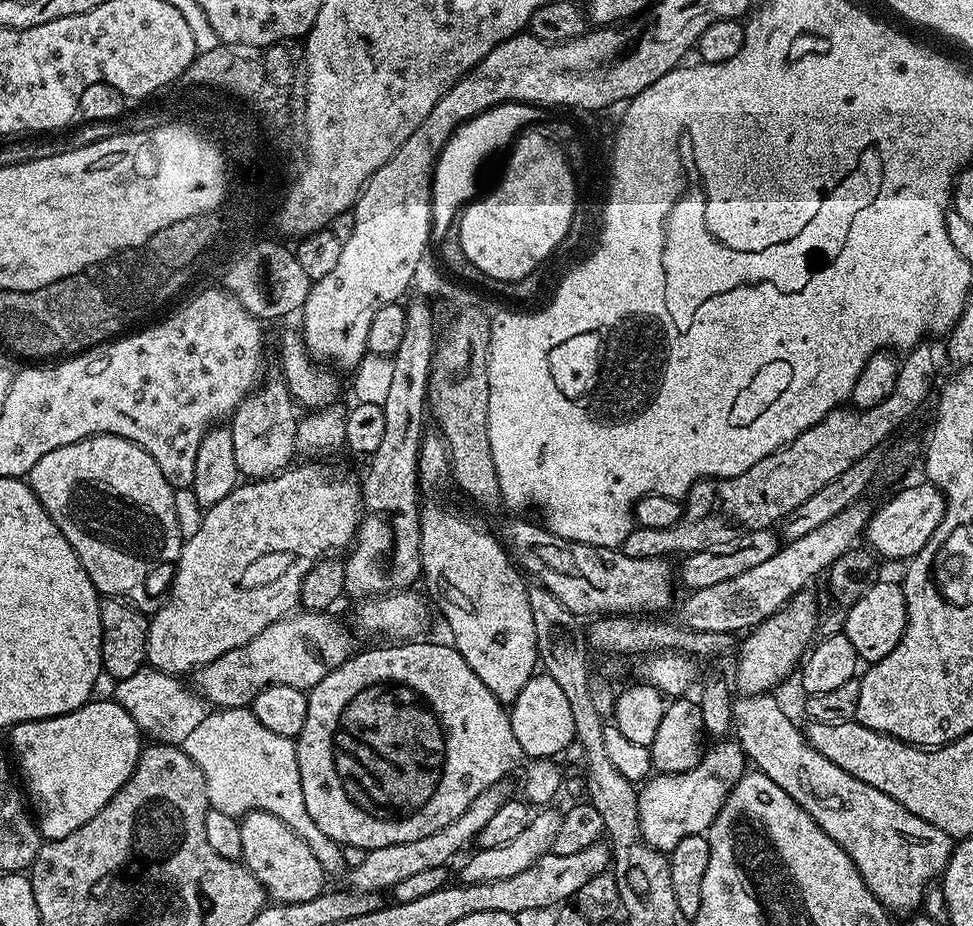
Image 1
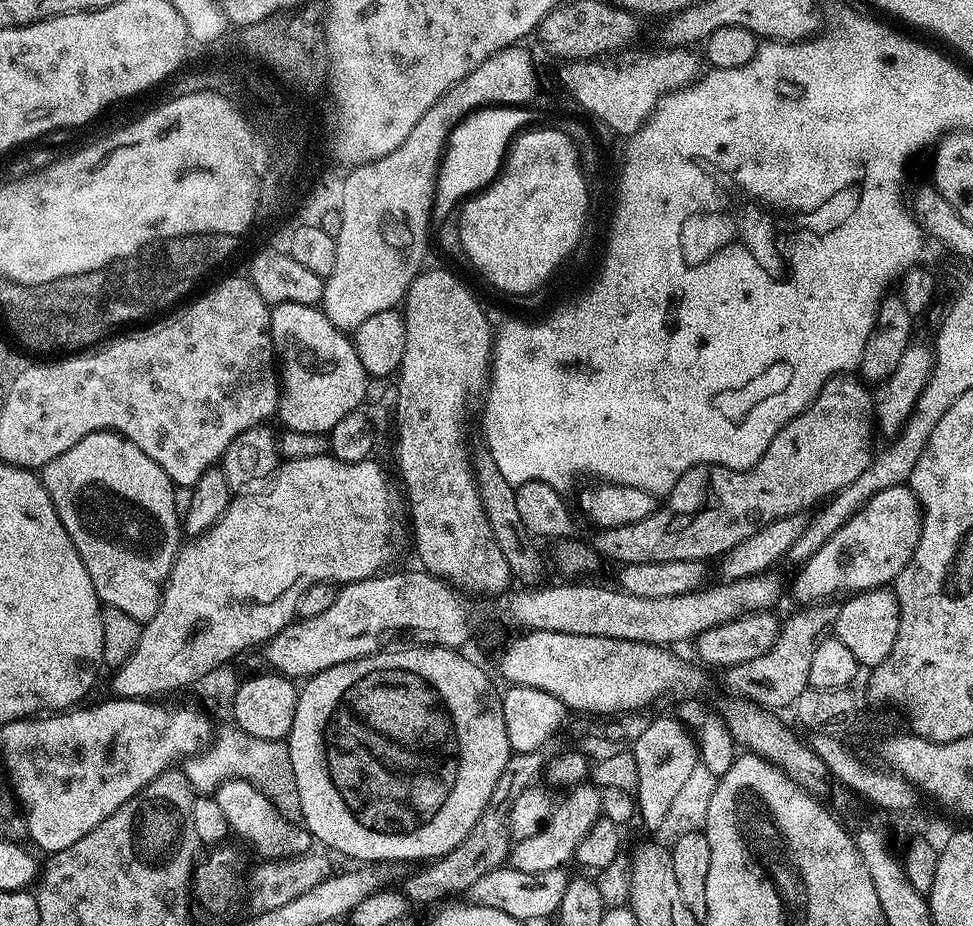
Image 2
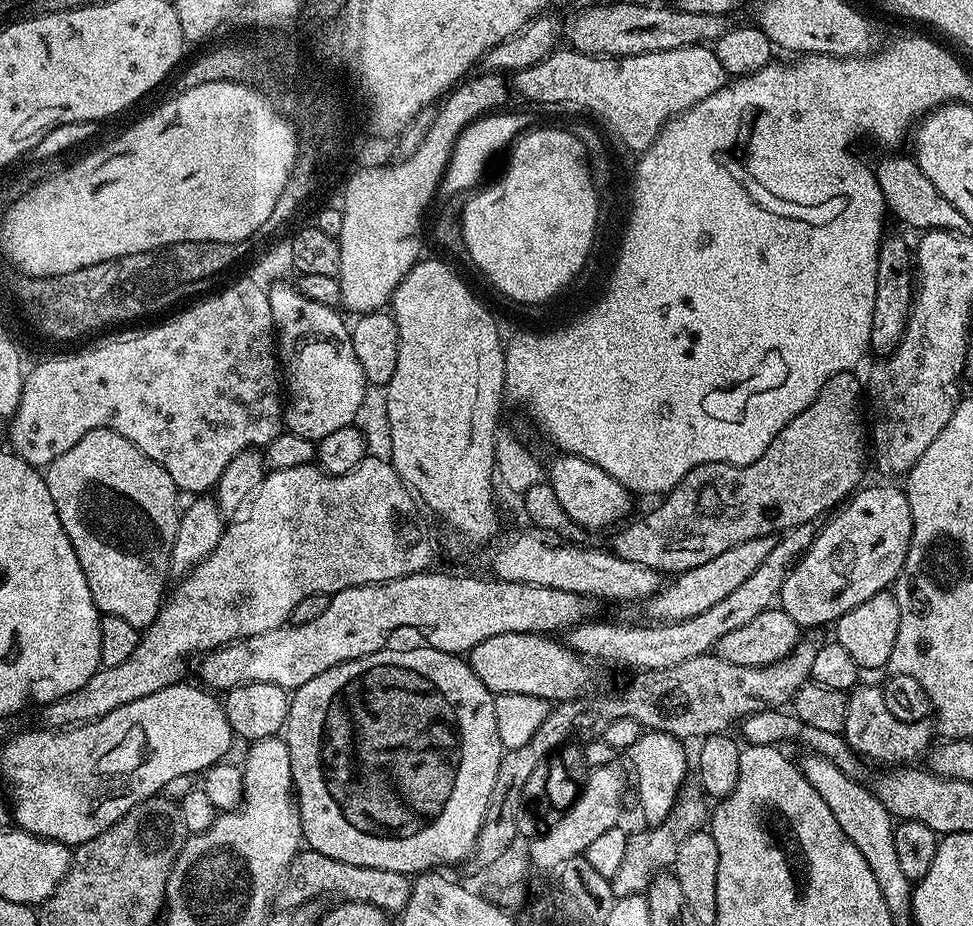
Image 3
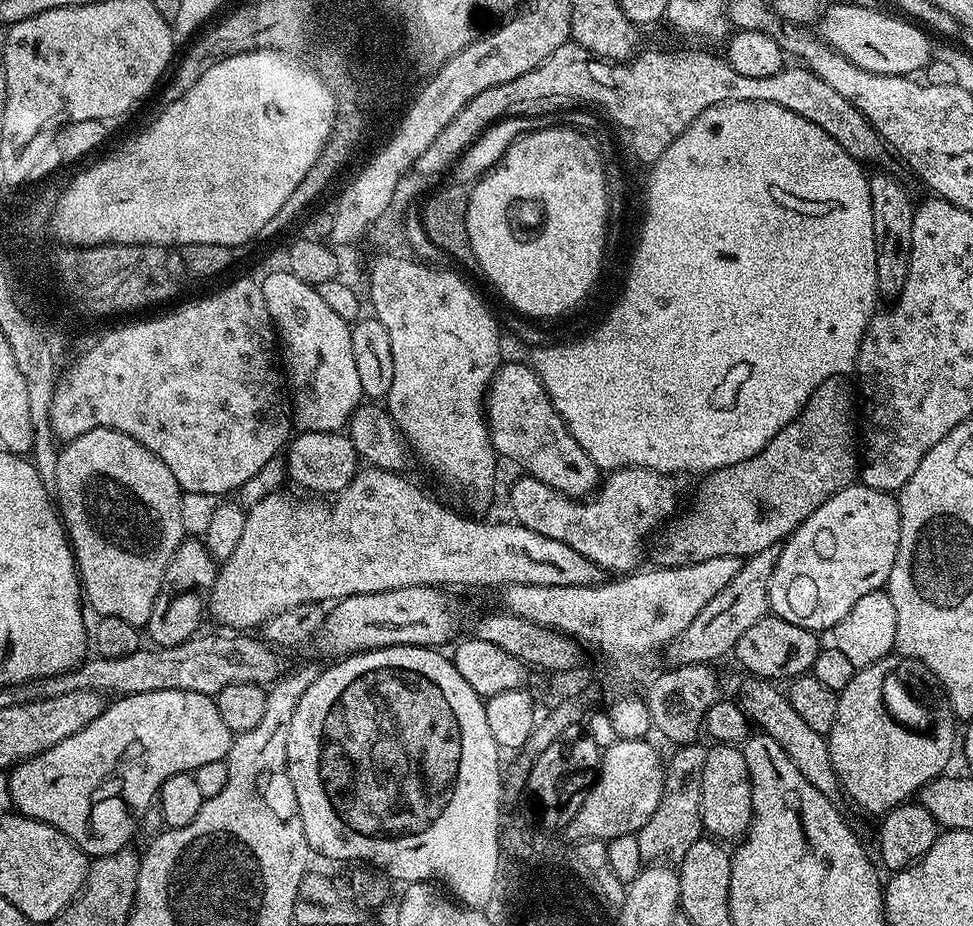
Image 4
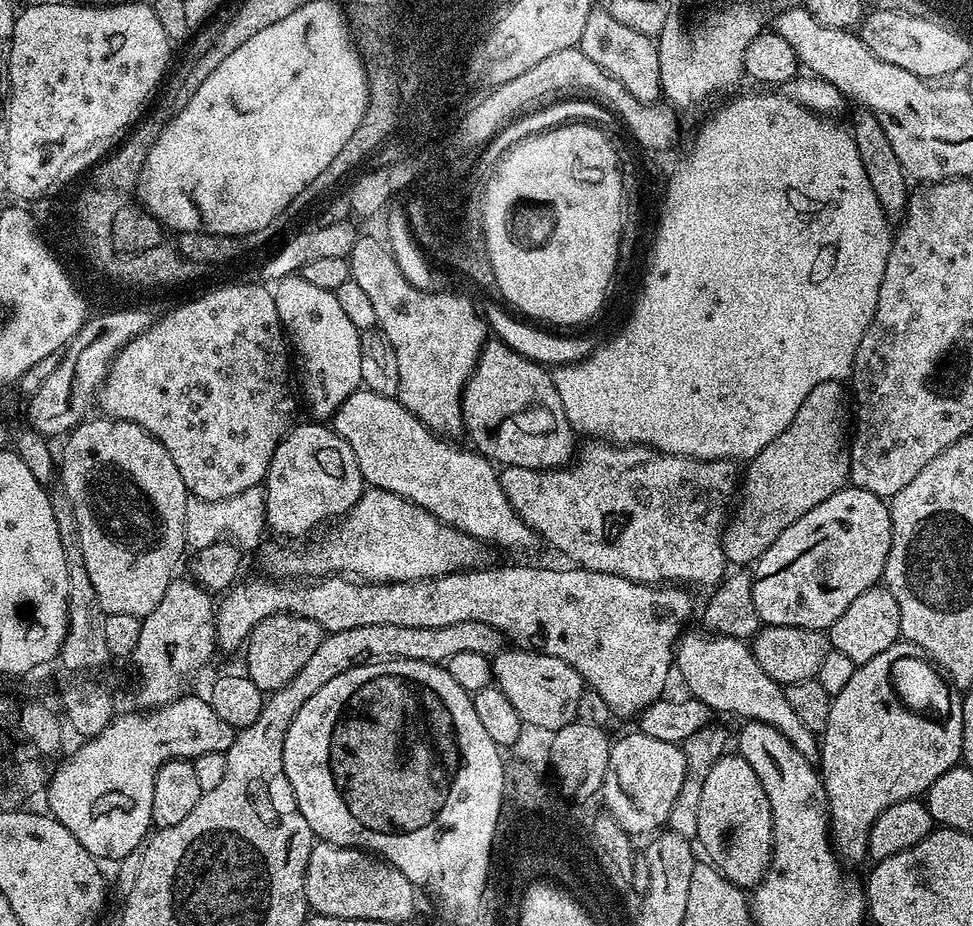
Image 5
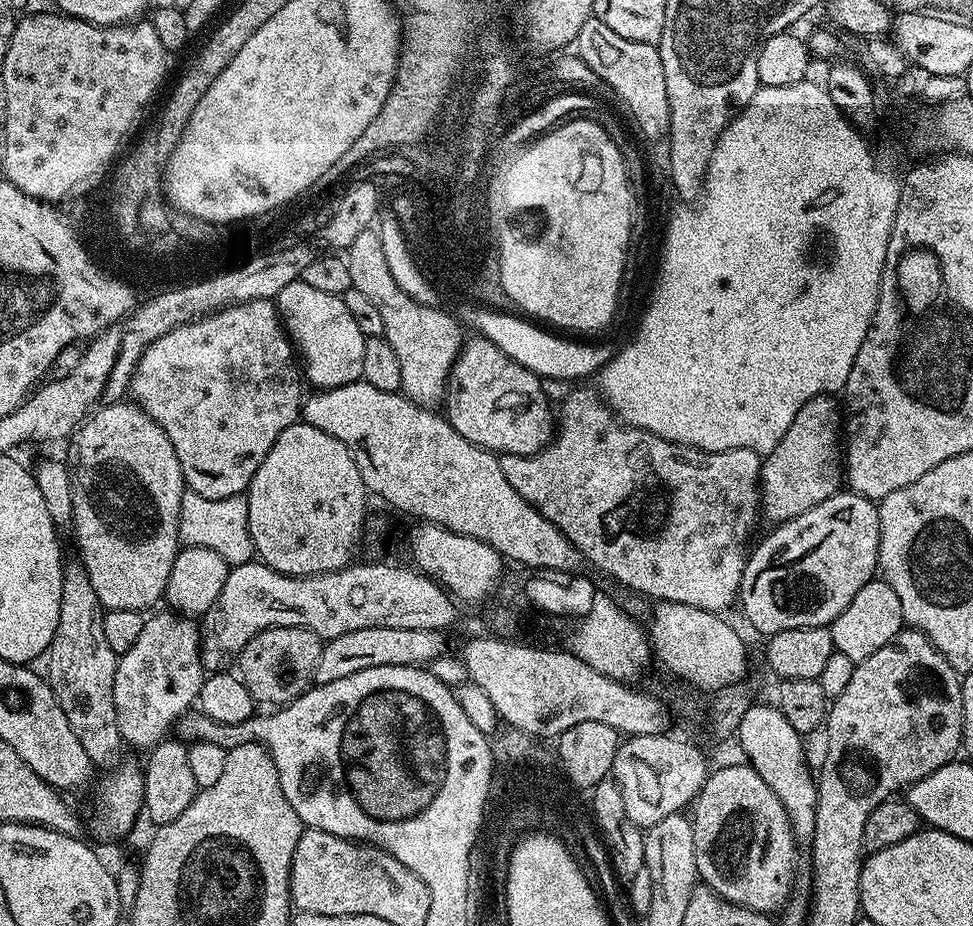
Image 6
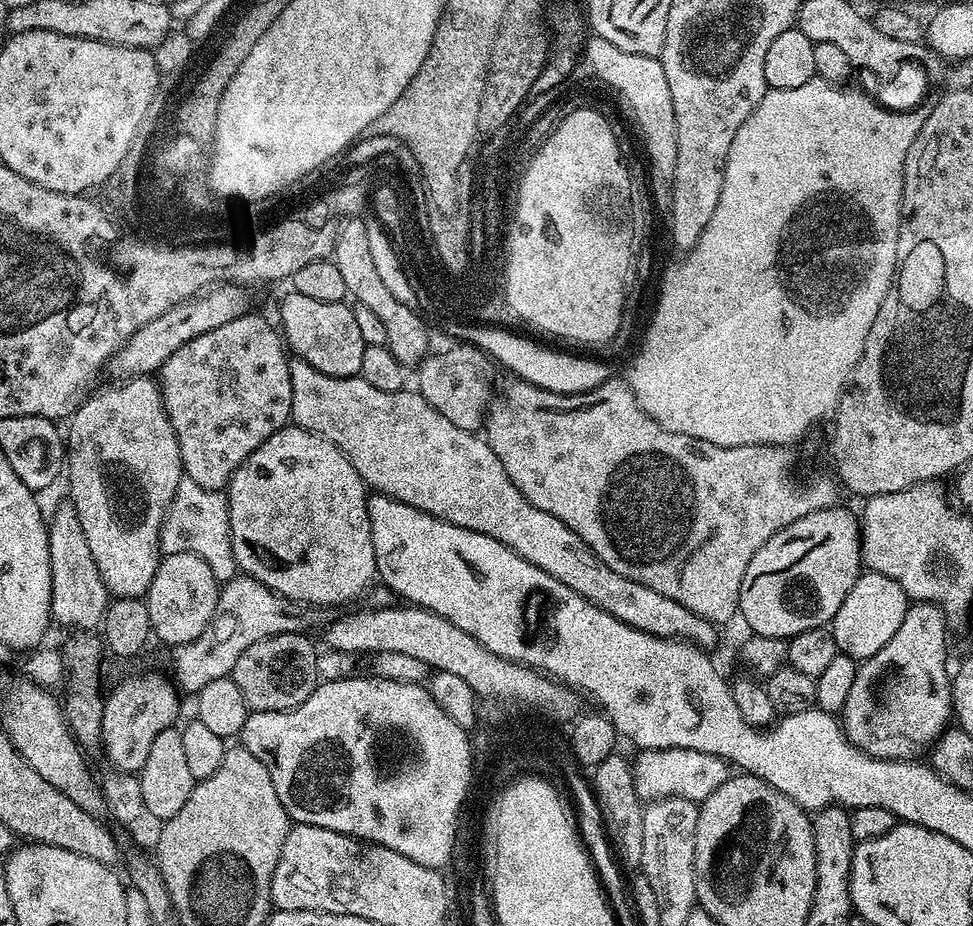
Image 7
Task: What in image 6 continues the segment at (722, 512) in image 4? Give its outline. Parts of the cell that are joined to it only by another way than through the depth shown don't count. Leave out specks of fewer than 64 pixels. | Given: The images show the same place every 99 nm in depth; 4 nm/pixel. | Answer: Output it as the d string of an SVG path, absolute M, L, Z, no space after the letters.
M828 394L815 396L810 402L798 410L794 422L790 422L790 430L782 434L782 442L774 446L763 457L760 465L760 507L759 511L769 520L769 525L785 524L787 520L806 514L806 510L814 510L818 502L826 502L834 493L842 488L842 408L835 404Z

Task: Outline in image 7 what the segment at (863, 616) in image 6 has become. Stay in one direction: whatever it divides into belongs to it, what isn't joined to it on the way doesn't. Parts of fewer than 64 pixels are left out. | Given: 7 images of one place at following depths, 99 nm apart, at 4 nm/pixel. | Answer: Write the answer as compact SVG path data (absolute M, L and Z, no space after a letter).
M865 571L856 579L854 586L850 586L846 602L838 606L838 614L834 614L832 619L830 627L837 649L857 662L863 662L878 654L878 650L882 650L882 646L886 646L886 642L894 638L898 626L902 626L902 618L906 618L909 603L902 586L898 586L894 578Z

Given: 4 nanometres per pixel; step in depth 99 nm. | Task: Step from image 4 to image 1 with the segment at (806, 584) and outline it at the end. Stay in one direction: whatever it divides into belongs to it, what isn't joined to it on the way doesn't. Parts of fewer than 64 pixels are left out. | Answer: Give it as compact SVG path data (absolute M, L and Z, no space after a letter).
M927 482L920 485L912 484L901 492L896 492L877 512L873 511L868 517L866 525L867 547L875 552L877 557L888 560L900 559L907 561L909 557L917 556L930 542L930 534L938 530L939 517L944 515L948 501L938 488Z

